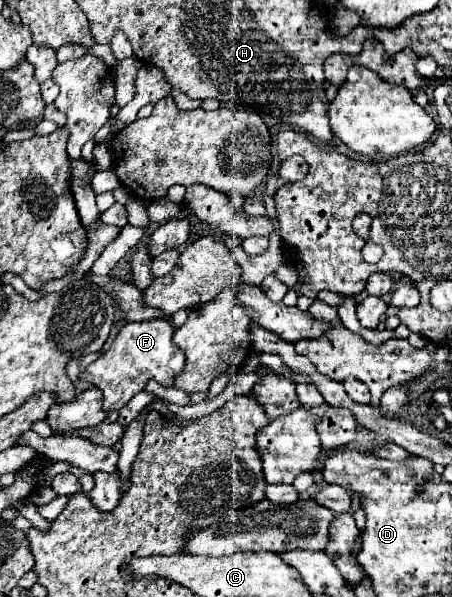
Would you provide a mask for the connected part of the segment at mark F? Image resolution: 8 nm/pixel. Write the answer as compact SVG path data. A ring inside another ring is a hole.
M154 318L146 322L128 322L120 328L108 352L94 360L82 374L80 380L92 382L104 394L104 410L120 410L144 384L154 378L164 386L172 386L174 376L184 368L184 352L172 342L174 326L168 318Z

